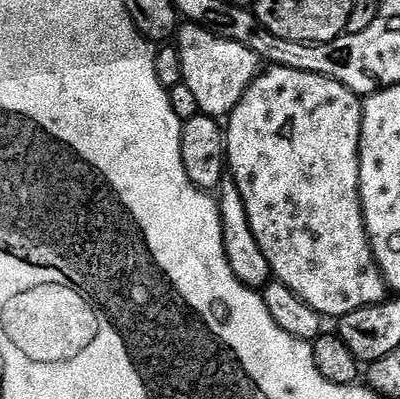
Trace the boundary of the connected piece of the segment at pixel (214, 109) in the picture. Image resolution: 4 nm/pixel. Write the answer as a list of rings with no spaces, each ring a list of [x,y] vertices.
[[[201,25],[183,26],[176,36],[177,43],[178,51],[182,54],[182,75],[186,78],[186,87],[190,90],[191,97],[198,102],[197,110],[203,115],[229,117],[260,74],[258,55],[244,45],[233,43],[230,39],[222,39]]]

